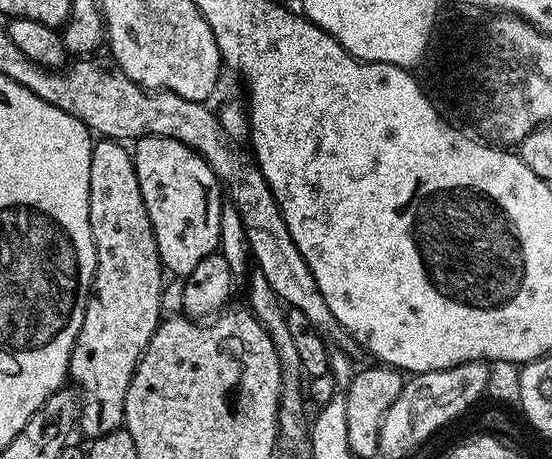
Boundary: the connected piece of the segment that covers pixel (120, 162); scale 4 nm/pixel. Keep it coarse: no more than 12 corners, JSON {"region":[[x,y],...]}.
{"region":[[130,148],[91,149],[97,268],[69,358],[86,440],[118,430],[163,268]]}

